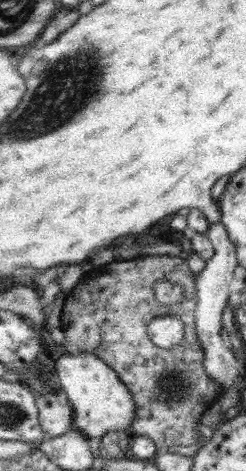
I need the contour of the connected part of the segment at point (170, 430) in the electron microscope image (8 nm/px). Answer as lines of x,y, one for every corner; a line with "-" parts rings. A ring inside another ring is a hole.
138,256
136,259
115,262
111,266
99,269
94,274
81,278
78,283
66,294
60,316
60,324
66,338
64,348
68,353
94,353
102,357
127,385
132,393
138,410
136,418
131,424
133,436
147,436
155,441
158,448
164,451
168,446
181,444
192,446
198,444
202,434
198,432
198,424
202,416
221,395
220,385
211,380
205,368
207,358
203,344
199,339
199,330
196,326
196,309
198,288
194,272
188,269
185,256
-
172,281
186,288
186,302
165,305
156,296
157,282
-
164,316
179,316
186,323
184,340
174,348
160,348
154,344
149,335
149,324
155,319

